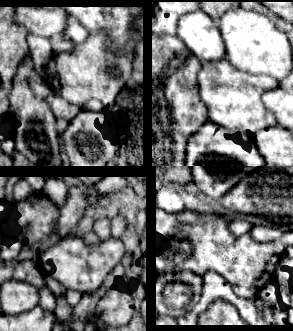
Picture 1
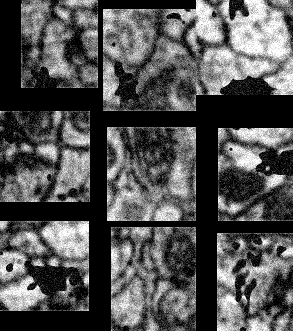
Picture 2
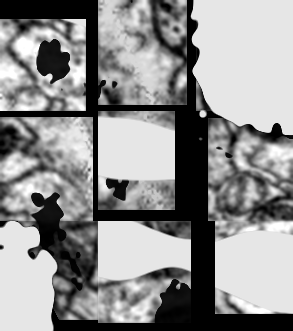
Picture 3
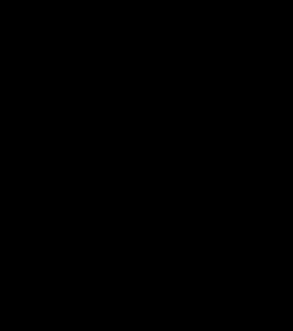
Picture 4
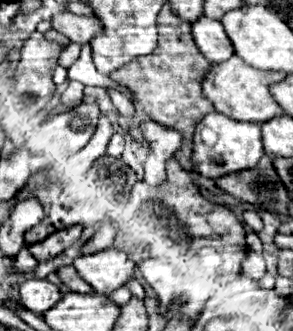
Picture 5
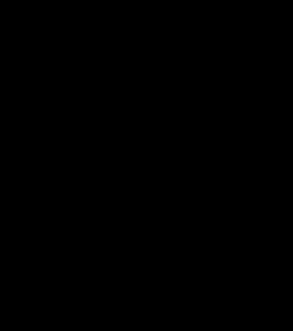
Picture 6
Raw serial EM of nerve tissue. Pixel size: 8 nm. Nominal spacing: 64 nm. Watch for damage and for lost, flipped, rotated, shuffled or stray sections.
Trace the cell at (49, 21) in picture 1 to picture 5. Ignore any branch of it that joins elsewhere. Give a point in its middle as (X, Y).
(79, 29)

